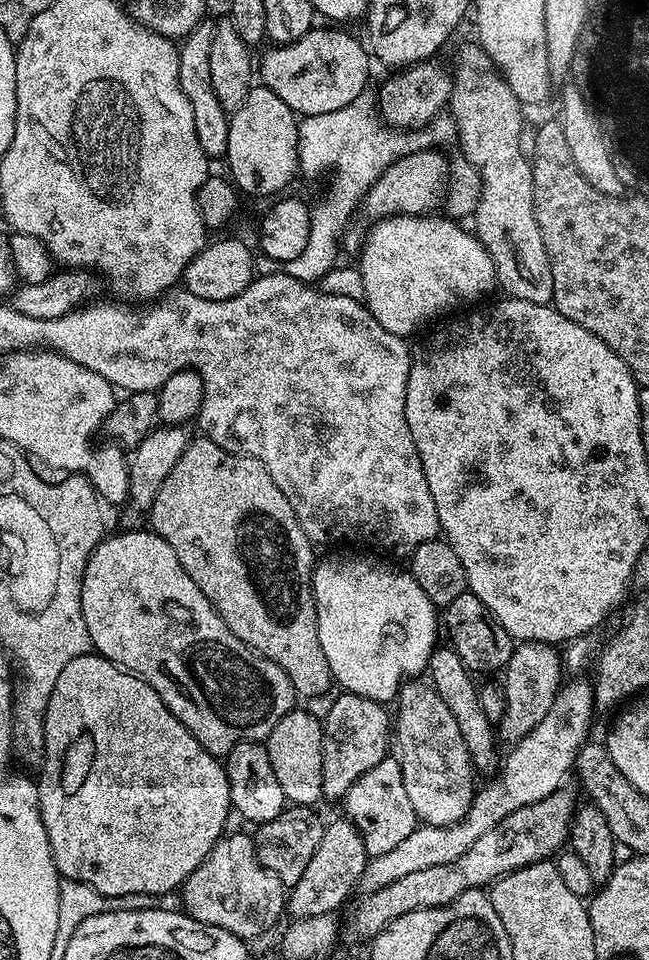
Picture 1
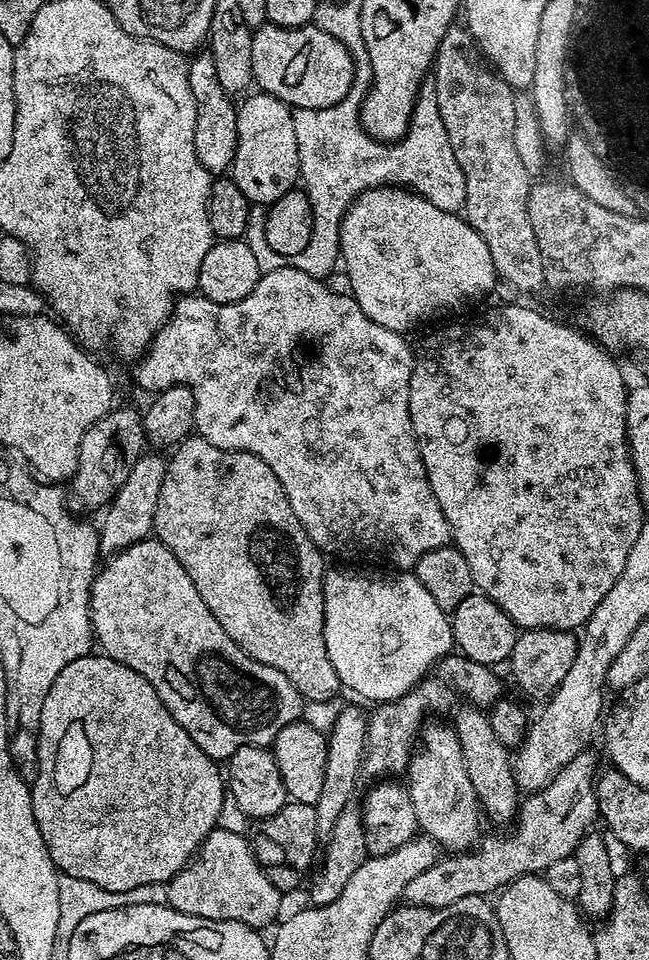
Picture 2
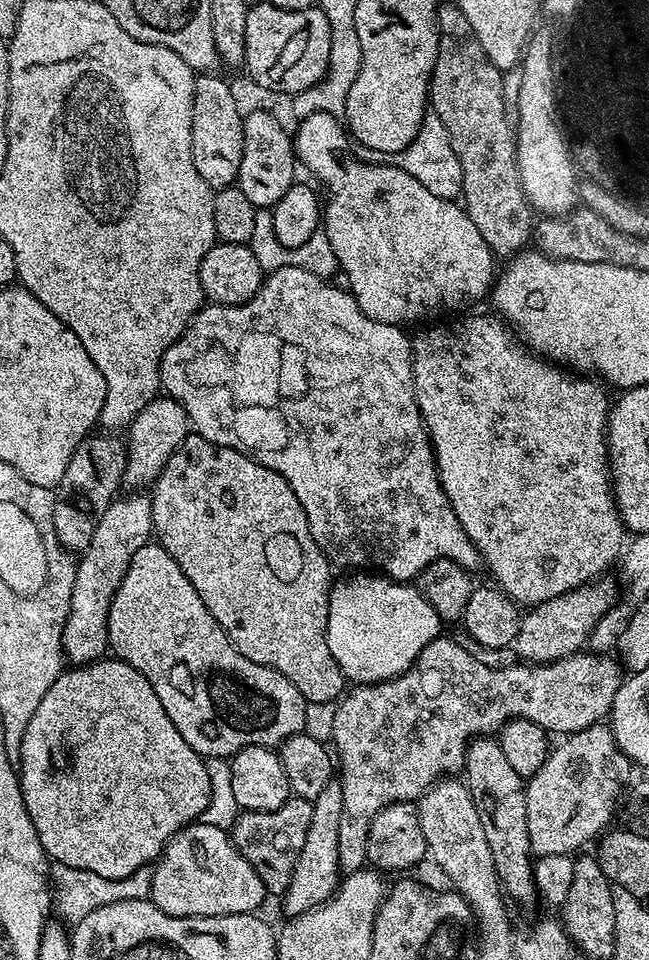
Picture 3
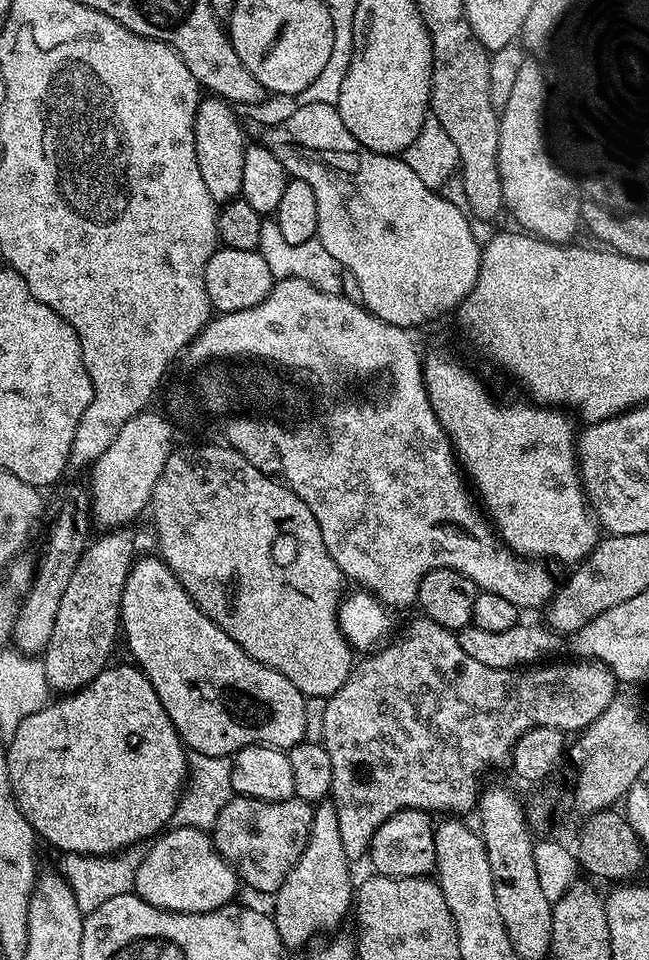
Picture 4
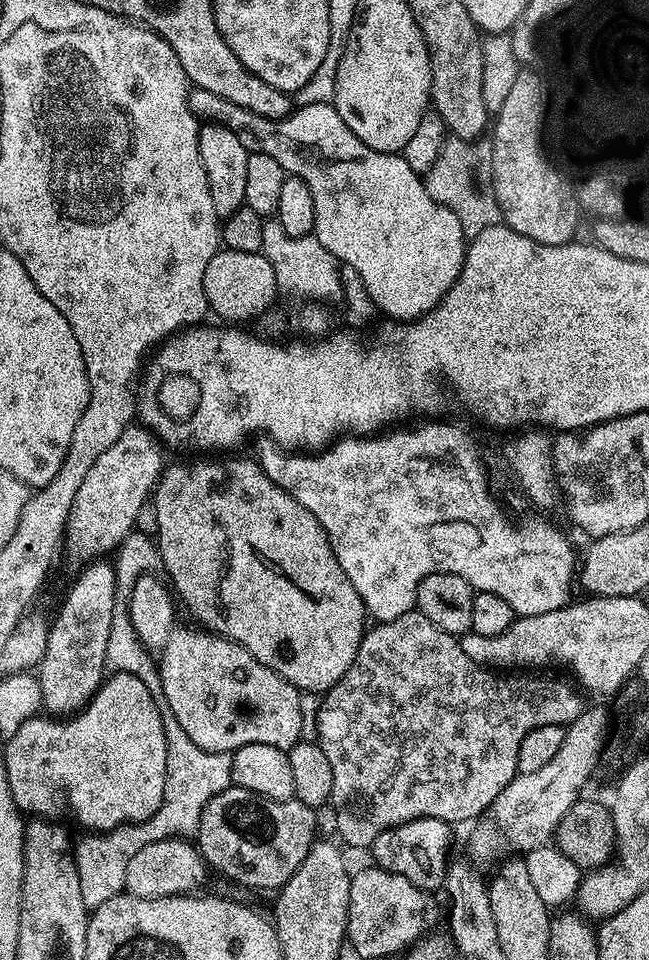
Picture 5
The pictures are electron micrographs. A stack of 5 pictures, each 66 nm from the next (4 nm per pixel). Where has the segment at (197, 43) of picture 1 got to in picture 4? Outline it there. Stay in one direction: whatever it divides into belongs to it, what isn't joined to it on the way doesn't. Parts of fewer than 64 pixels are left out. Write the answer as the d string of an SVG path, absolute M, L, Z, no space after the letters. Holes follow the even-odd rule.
M211 94L205 95L196 108L194 138L198 154L198 168L210 194L218 202L237 199L242 190L242 172L246 162L246 141L244 128L236 117L237 109L227 100Z

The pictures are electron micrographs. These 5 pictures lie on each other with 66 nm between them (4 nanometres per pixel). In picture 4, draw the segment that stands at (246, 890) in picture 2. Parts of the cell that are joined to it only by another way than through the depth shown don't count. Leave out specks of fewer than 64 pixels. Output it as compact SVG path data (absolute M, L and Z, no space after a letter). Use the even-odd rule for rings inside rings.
M177 828L157 835L151 841L148 853L134 868L134 892L155 908L165 908L167 912L209 912L215 908L224 908L237 899L236 891L242 888L242 881L232 868L220 857L212 844L211 835L202 828Z

